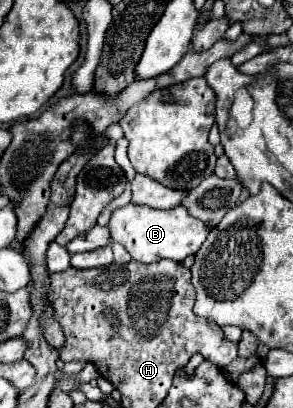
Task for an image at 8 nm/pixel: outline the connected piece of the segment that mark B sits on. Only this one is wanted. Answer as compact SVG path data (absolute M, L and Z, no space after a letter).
M124 205L112 211L108 229L110 241L120 243L138 263L154 263L156 259L182 261L200 249L210 231L200 221L194 221L194 217L190 217L186 209L182 209L182 205L172 209L146 209L142 205Z

